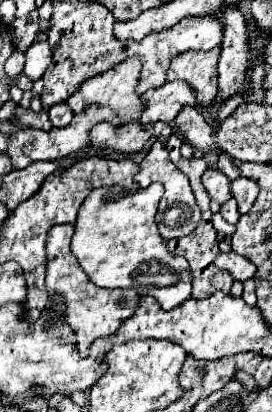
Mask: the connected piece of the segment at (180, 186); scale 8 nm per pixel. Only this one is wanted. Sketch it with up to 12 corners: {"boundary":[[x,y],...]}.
{"boundary":[[155,142],[134,177],[161,182],[157,226],[165,240],[187,236],[201,220],[187,176]]}

